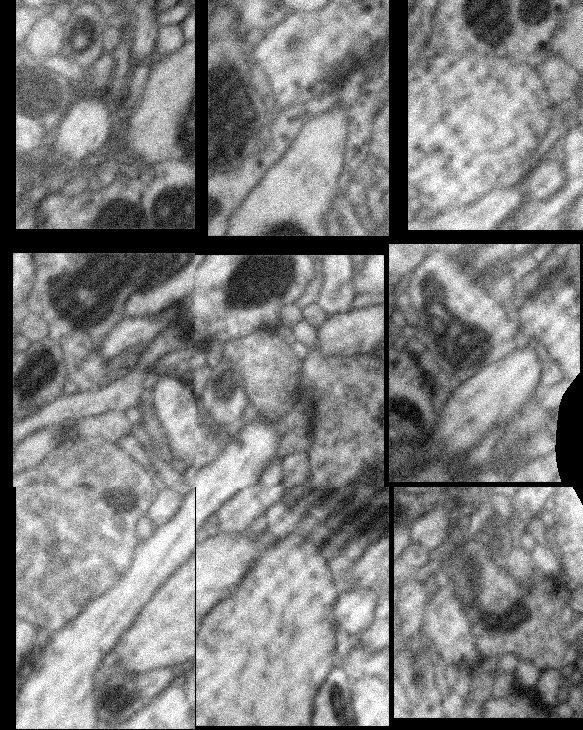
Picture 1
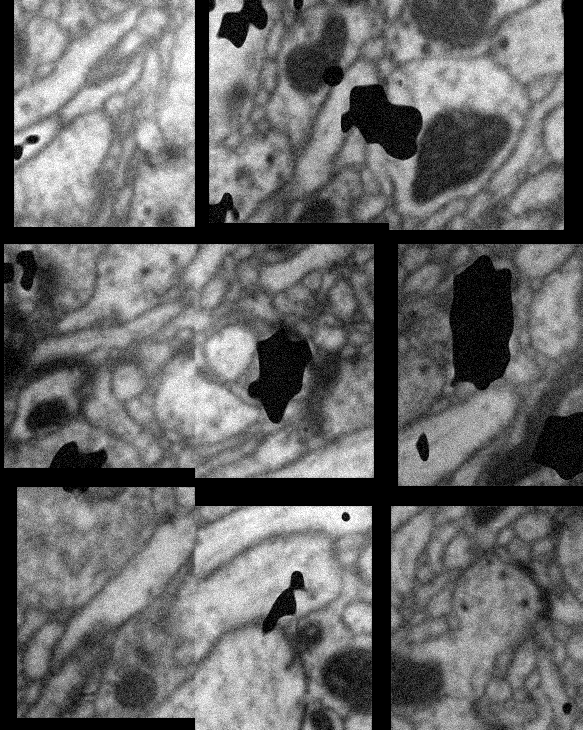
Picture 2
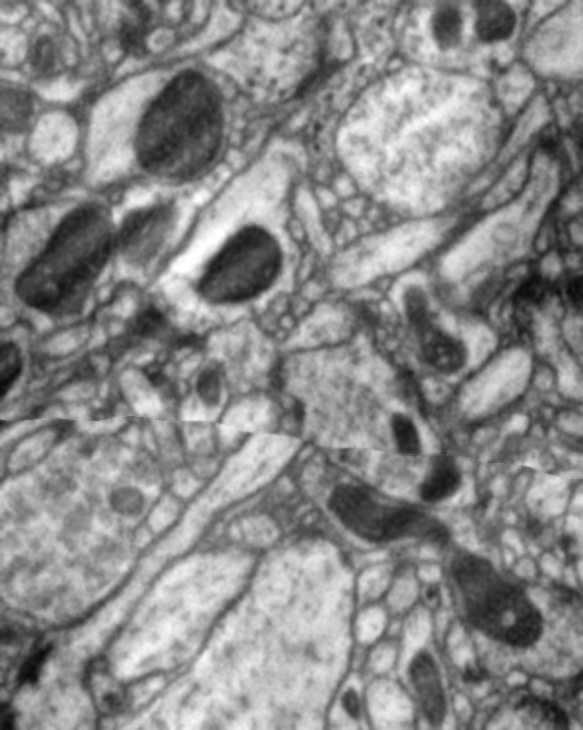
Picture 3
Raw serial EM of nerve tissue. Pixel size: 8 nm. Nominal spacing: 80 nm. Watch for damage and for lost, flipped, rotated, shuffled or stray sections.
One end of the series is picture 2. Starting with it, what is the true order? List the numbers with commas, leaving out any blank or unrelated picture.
2, 1, 3

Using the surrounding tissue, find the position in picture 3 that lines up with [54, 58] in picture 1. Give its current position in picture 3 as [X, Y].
[20, 72]

